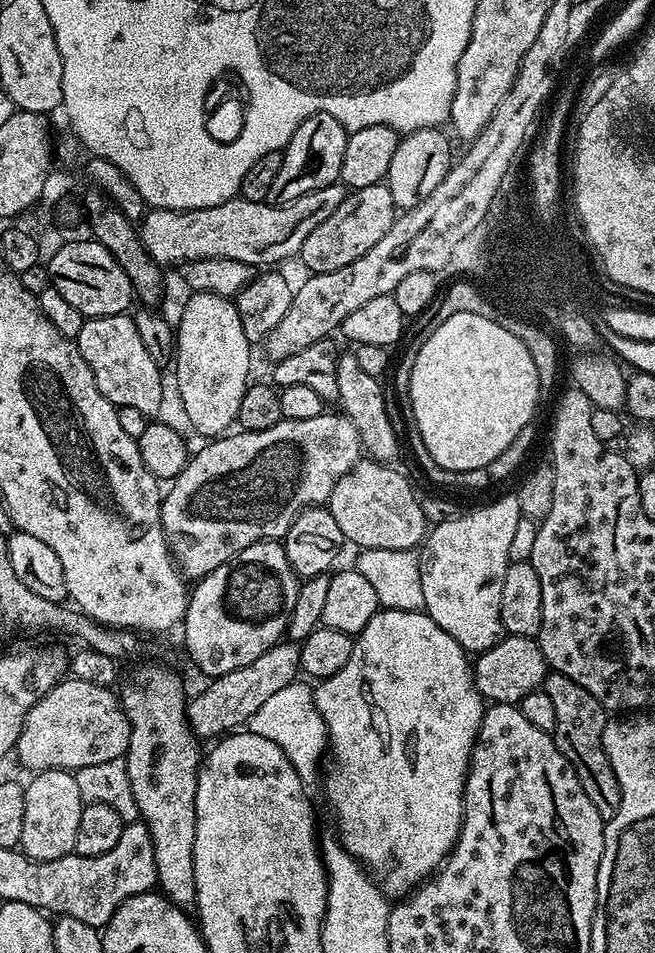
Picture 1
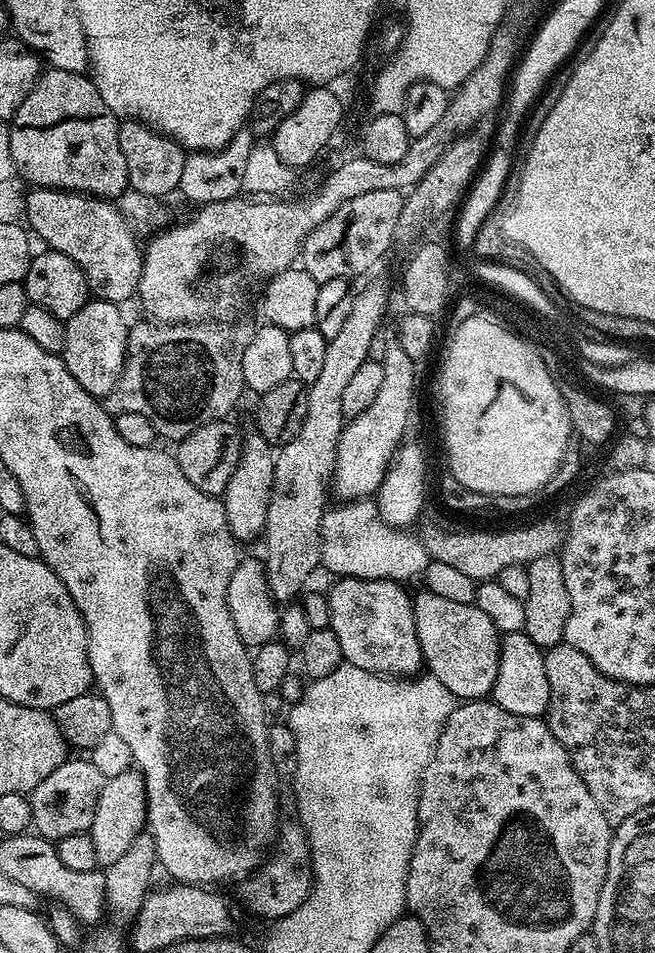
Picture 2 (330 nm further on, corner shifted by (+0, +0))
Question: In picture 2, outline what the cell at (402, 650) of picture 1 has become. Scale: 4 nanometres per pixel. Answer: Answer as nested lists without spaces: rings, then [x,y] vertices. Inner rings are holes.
[[[343,577],[335,581],[337,584],[332,589],[327,589],[326,595],[330,606],[330,627],[338,638],[338,646],[342,646],[342,656],[347,663],[358,666],[367,672],[374,672],[377,676],[391,674],[396,678],[408,678],[421,671],[424,659],[422,650],[418,646],[418,630],[414,626],[414,610],[412,609],[412,596],[404,593],[405,585],[394,580],[360,580],[358,577]]]

